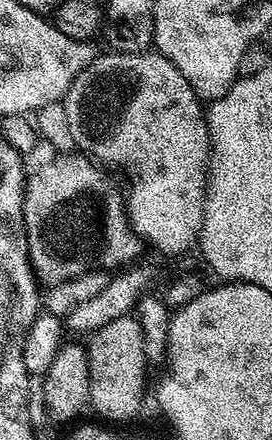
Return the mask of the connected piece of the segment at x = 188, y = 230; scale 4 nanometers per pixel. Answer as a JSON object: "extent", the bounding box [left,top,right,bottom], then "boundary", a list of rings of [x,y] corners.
{"extent":[62,52,211,254],"boundary":[[[114,52],[100,53],[87,67],[73,80],[67,90],[66,98],[62,99],[65,116],[69,118],[69,132],[73,136],[75,146],[88,158],[94,160],[100,167],[112,166],[115,170],[124,170],[131,181],[131,187],[125,190],[125,205],[127,207],[127,220],[131,224],[131,231],[144,243],[147,242],[155,250],[163,254],[183,254],[187,249],[196,245],[199,229],[203,223],[203,200],[207,188],[207,172],[205,167],[209,162],[211,148],[211,135],[207,128],[204,107],[201,99],[195,95],[189,80],[177,72],[177,68],[165,55],[158,52],[144,52],[142,54],[116,54]]]}

